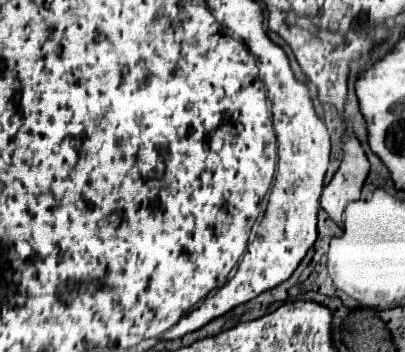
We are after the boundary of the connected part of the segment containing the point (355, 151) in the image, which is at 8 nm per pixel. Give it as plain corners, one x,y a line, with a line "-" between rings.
358,139
344,141
344,159
340,169
336,171
334,179
328,183
320,197
322,209
328,213
328,217
342,227
342,213
348,203
360,199
362,183
368,175
370,163
358,143

